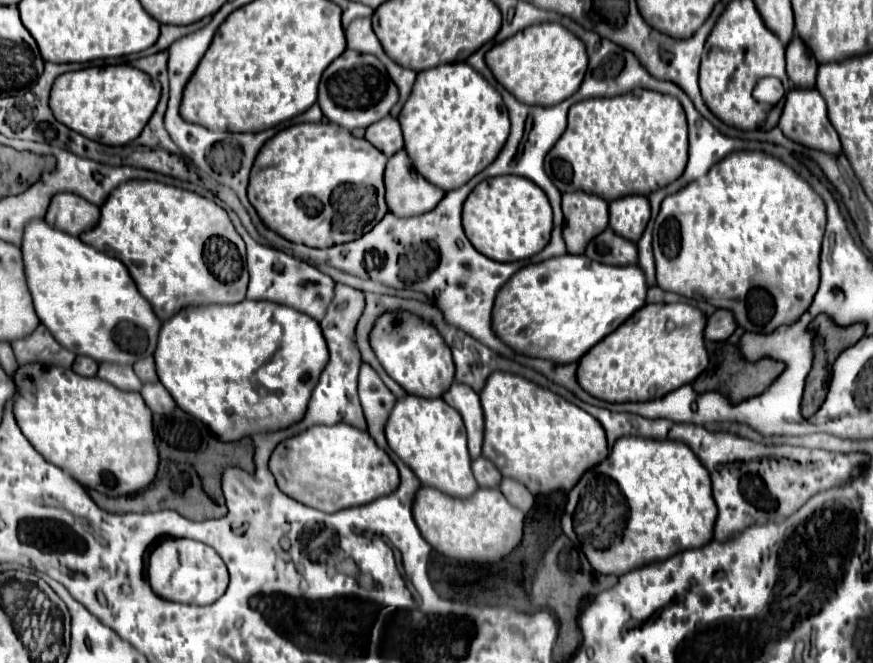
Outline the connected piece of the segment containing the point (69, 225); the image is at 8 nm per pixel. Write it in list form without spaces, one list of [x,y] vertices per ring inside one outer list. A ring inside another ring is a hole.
[[[56,193],[46,213],[48,225],[54,225],[56,229],[64,229],[64,233],[70,233],[76,237],[82,231],[94,227],[98,217],[100,217],[98,205],[72,193]]]

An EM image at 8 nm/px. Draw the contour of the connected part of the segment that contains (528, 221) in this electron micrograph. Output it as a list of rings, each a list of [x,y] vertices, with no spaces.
[[[502,175],[484,179],[464,201],[462,225],[472,245],[486,257],[510,263],[540,253],[552,233],[552,207],[544,191],[518,175]]]

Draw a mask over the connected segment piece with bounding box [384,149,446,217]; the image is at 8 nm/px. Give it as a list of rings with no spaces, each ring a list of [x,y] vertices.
[[[406,149],[390,157],[386,165],[386,203],[398,217],[422,215],[432,211],[446,195],[444,189],[426,181],[416,169]]]

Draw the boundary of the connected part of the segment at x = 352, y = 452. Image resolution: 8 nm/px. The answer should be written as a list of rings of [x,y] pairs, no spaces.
[[[348,423],[314,425],[276,445],[270,457],[270,473],[288,497],[324,513],[366,505],[398,487],[398,469],[368,431]]]

